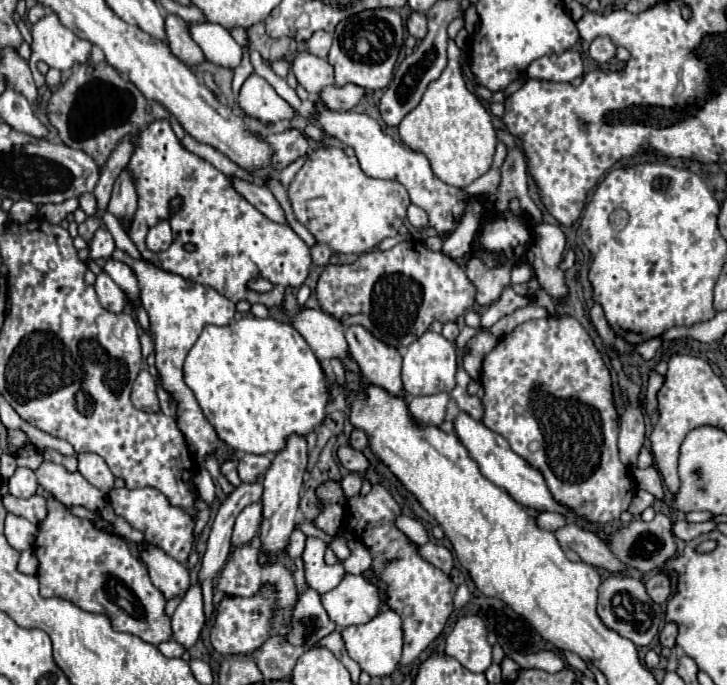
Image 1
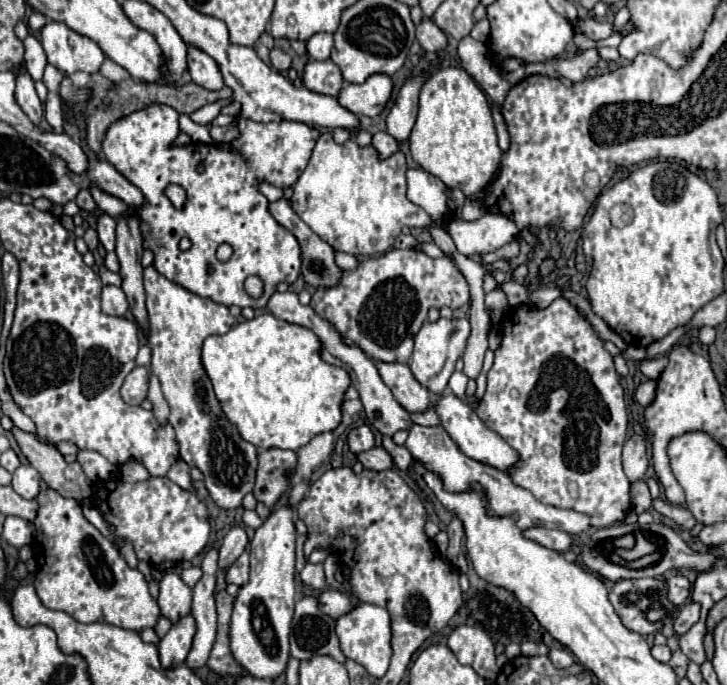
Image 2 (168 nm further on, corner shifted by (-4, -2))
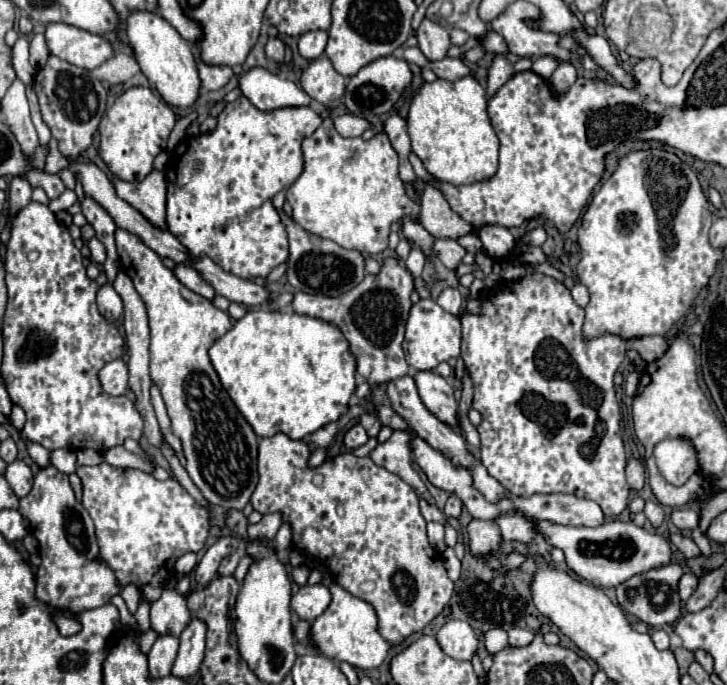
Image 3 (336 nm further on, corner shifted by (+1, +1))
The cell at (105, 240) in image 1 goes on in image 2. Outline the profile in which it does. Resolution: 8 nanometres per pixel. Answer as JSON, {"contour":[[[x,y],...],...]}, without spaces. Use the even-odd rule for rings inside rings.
{"contour":[[[110,215],[98,217],[98,237],[106,251],[114,251],[116,247],[116,221]]]}

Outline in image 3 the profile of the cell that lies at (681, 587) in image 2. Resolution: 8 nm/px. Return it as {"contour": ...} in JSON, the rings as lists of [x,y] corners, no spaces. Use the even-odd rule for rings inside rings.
{"contour":[[[685,570],[685,574],[679,580],[679,594],[681,594],[681,600],[683,602],[689,600],[689,596],[693,594],[693,590],[697,588],[697,582],[699,582],[697,576],[691,570]]]}

